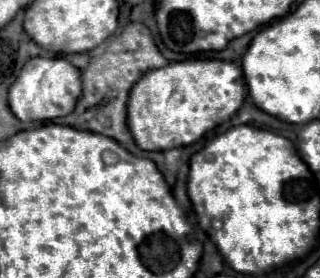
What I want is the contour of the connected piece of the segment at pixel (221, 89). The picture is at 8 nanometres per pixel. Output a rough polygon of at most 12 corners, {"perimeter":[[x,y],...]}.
{"perimeter":[[186,59],[132,87],[144,151],[198,141],[244,103],[236,63]]}

